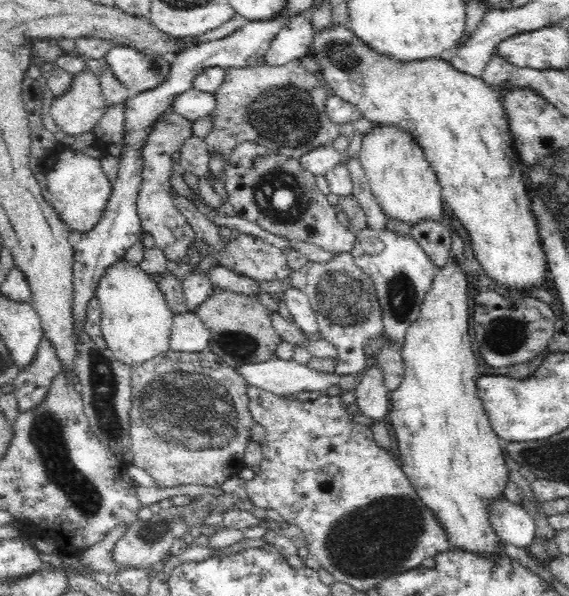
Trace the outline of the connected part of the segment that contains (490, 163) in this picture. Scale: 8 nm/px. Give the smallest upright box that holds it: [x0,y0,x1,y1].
[309,25,548,289]

